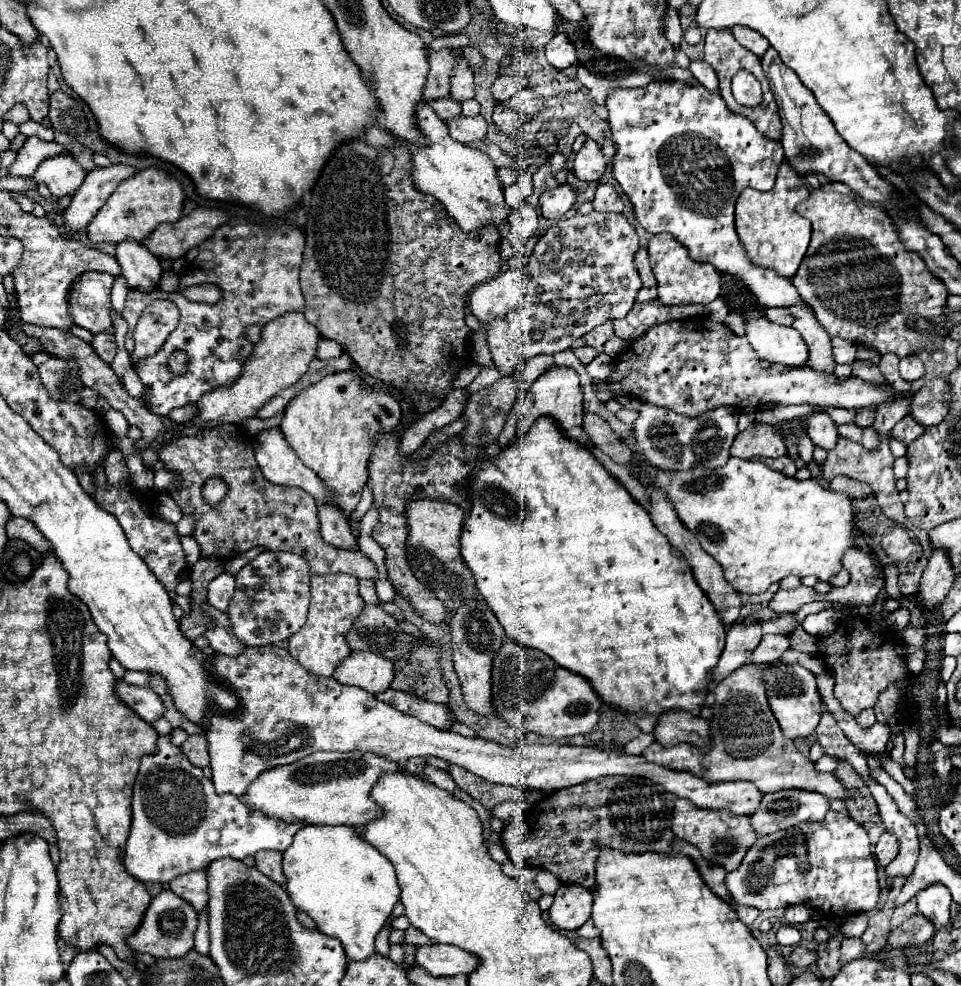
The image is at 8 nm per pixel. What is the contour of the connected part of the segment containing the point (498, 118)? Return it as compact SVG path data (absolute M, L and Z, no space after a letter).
M496 105L496 107L494 107L492 121L494 121L494 125L496 125L496 129L498 129L500 133L508 135L508 133L514 133L514 131L518 129L518 125L520 125L520 115L518 115L516 111L512 111L512 109L504 109L502 105Z

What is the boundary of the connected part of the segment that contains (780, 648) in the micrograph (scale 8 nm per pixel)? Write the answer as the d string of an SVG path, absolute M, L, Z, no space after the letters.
M764 635L760 645L754 651L754 663L756 665L774 663L788 647L790 647L788 637L784 637L784 635Z

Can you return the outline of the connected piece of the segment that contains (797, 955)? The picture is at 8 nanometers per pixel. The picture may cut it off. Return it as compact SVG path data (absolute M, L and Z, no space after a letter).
M796 947L796 951L790 957L790 965L794 965L794 967L808 967L808 965L814 965L816 959L818 959L816 951L812 951L808 947Z

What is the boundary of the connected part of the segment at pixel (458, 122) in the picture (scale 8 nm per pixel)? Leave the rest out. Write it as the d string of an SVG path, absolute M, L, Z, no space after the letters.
M458 115L458 117L448 119L446 125L450 127L452 139L460 141L462 145L470 145L474 141L486 139L486 121L482 115L476 115L476 117Z

